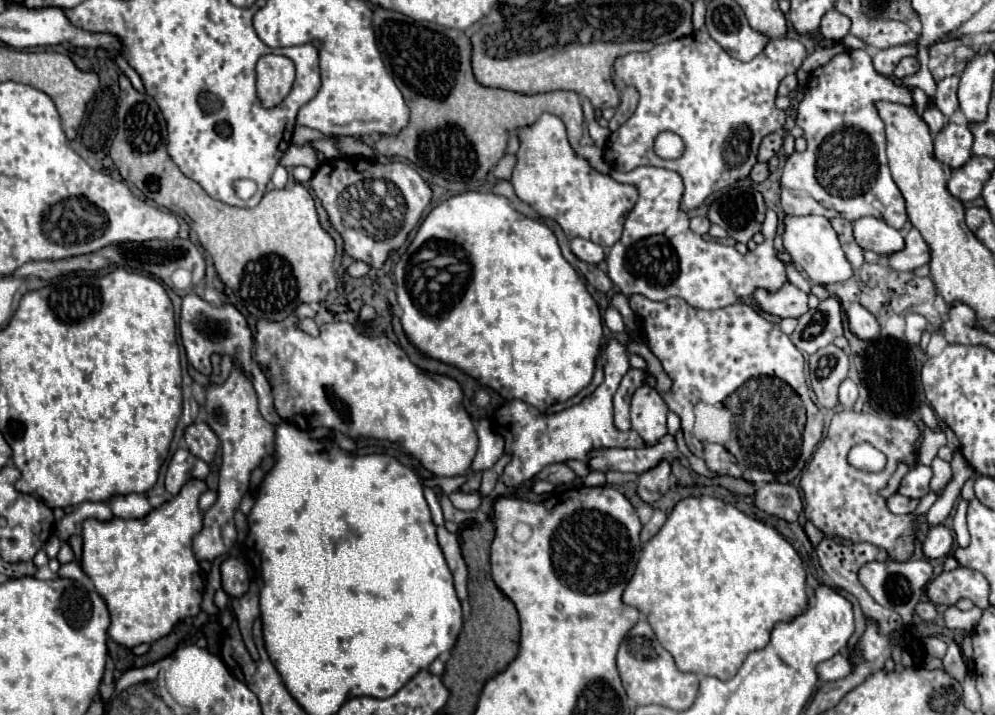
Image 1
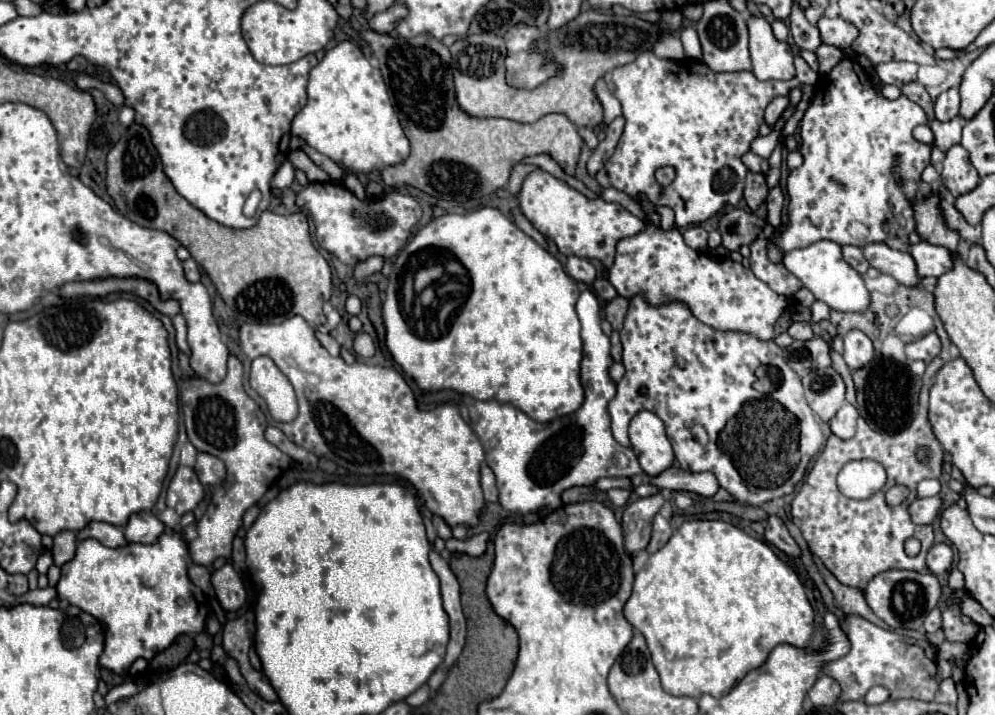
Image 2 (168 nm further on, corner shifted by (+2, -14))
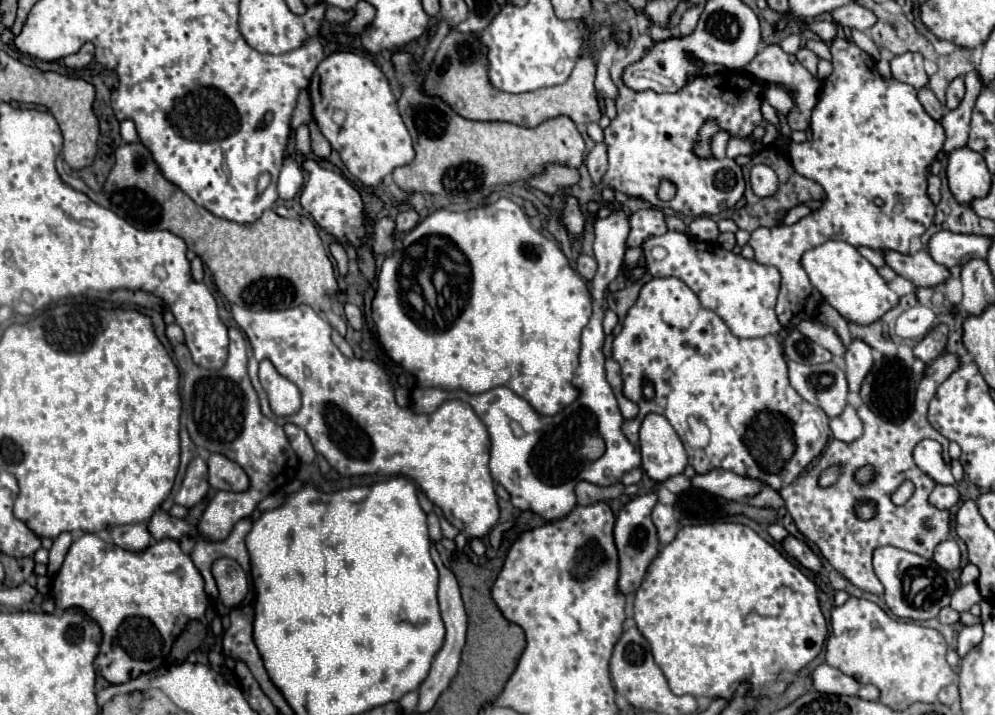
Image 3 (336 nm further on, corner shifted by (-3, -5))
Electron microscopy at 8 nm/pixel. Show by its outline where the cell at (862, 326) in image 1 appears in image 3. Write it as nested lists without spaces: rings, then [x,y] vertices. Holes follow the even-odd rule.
[[[854,338],[852,344],[846,348],[844,360],[846,360],[848,386],[850,386],[850,390],[858,392],[864,376],[868,374],[868,370],[872,366],[872,348],[864,340]]]

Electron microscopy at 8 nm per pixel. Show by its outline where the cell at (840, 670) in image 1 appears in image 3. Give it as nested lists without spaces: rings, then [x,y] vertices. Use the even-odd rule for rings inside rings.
[[[820,664],[814,674],[812,674],[812,682],[814,688],[818,692],[824,694],[846,694],[846,696],[856,696],[860,684],[856,682],[856,678],[828,666],[828,664]]]

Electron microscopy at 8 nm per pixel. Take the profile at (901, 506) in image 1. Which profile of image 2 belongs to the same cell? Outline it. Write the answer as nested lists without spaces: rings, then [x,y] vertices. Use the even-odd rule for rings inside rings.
[[[939,495],[929,497],[929,499],[915,499],[915,501],[909,505],[911,519],[913,519],[915,523],[931,523],[931,521],[939,515],[941,505],[943,505],[943,499],[941,499]]]

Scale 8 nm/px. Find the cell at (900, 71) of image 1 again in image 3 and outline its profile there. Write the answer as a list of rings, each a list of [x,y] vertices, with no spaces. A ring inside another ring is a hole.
[[[924,86],[924,88],[918,90],[918,100],[920,100],[920,104],[924,106],[924,110],[926,110],[932,118],[936,118],[936,120],[942,118],[944,108],[942,108],[942,104],[938,102],[938,98],[934,96],[934,92],[932,92],[928,86]]]

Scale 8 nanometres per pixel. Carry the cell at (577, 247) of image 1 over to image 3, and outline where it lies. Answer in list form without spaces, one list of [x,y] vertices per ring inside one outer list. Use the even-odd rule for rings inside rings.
[[[580,254],[580,258],[578,258],[578,266],[576,266],[576,268],[578,268],[578,272],[580,272],[582,278],[592,280],[594,274],[596,274],[596,260],[594,260],[592,256]]]

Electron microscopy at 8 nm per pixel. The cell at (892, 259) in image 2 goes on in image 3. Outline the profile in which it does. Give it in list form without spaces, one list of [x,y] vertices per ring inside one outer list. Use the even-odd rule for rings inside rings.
[[[884,250],[884,260],[896,274],[904,276],[916,286],[936,286],[950,274],[948,268],[936,264],[926,250],[920,250],[914,256],[896,250]]]

